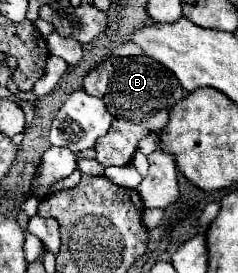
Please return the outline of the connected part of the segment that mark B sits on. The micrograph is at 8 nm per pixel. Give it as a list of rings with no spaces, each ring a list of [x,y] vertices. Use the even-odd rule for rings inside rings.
[[[147,56],[109,58],[101,62],[85,76],[83,90],[91,96],[101,98],[109,114],[113,116],[111,130],[107,130],[107,134],[101,136],[95,144],[97,160],[103,166],[129,164],[139,140],[151,132],[159,132],[169,120],[171,107],[183,98],[183,88],[179,86],[179,80],[165,66]]]

